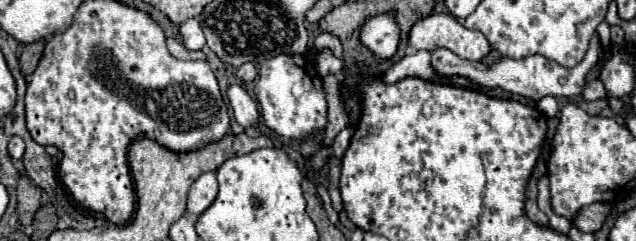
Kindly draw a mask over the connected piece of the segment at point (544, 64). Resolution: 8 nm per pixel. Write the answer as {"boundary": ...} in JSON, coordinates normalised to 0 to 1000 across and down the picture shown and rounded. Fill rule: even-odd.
{"boundary":[[[936,145],[923,228],[917,237],[917,253],[910,270],[898,278],[898,286],[882,278],[879,261],[873,261],[866,245],[857,245],[854,228],[835,228],[835,237],[825,237],[825,245],[816,245],[816,253],[788,245],[788,253],[781,253],[775,270],[763,270],[756,253],[728,245],[722,228],[715,228],[712,212],[700,203],[700,195],[684,203],[678,253],[681,253],[681,278],[693,311],[728,311],[728,320],[737,320],[741,336],[747,336],[756,361],[788,361],[788,369],[794,369],[800,386],[847,419],[857,394],[866,394],[866,402],[907,402],[907,394],[914,394],[917,353],[920,353],[920,320],[923,320],[926,286],[939,261],[939,245],[942,245],[942,162]]]}

